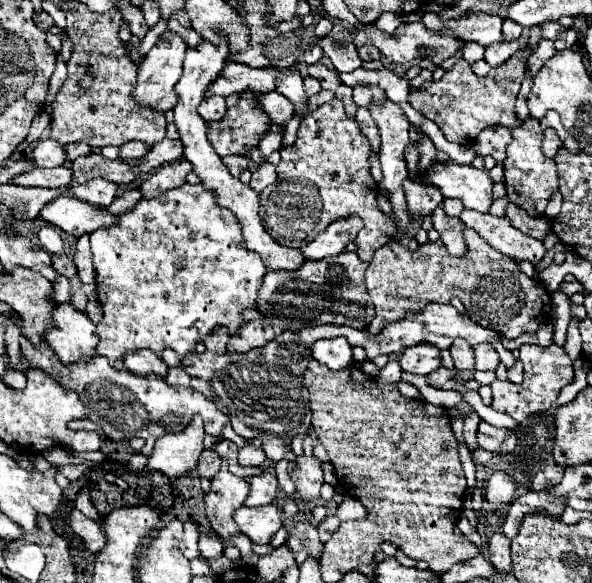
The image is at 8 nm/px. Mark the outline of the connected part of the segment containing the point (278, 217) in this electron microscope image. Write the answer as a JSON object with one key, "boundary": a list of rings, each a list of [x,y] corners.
{"boundary":[[[333,99],[307,115],[301,121],[295,145],[281,151],[281,161],[277,165],[277,181],[265,205],[265,223],[271,231],[269,235],[281,245],[301,247],[303,243],[309,243],[319,233],[323,233],[329,223],[345,219],[349,215],[357,215],[363,221],[363,229],[359,231],[359,259],[371,263],[375,251],[397,235],[397,227],[377,205],[377,183],[369,173],[369,155],[371,147],[367,137],[363,137],[359,123],[353,117],[347,117],[339,99]]]}

